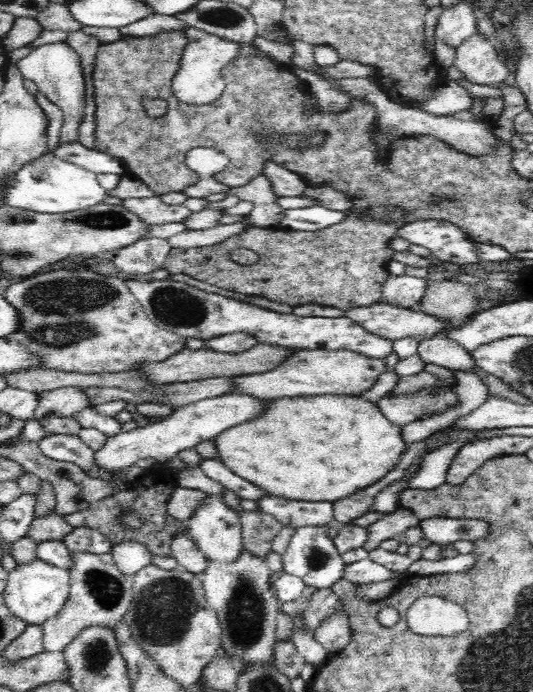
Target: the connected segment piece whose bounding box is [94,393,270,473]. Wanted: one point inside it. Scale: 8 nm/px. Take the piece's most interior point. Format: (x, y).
(187, 426)

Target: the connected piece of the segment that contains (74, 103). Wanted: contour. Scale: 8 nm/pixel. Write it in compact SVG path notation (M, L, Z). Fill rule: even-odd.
M54 42L40 45L25 56L17 64L23 78L35 82L39 92L52 103L64 111L64 122L60 131L59 146L66 142L76 142L78 138L78 126L82 124L85 110L85 78L83 75L80 55L66 42Z

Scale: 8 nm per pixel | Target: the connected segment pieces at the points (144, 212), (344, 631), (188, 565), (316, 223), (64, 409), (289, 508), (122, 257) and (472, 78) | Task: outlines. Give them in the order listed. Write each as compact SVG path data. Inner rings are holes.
M159 195L146 198L126 198L122 205L152 224L168 224L168 222L184 222L193 212L182 204L166 204Z
M344 606L335 615L324 619L314 633L314 638L330 654L346 648L351 639L348 613L344 611Z
M178 532L172 538L171 549L173 558L177 560L178 568L188 570L192 574L200 574L200 572L206 570L208 560L198 550L188 532Z
M322 205L285 209L284 216L280 218L277 227L317 232L342 222L344 218L346 218L346 211L328 209Z
M63 387L55 390L46 390L38 393L38 406L36 406L36 420L42 420L48 414L64 418L74 418L76 412L82 412L84 408L90 407L88 395L79 387Z
M264 496L256 500L260 510L274 516L283 526L331 526L335 524L333 504Z
M144 238L131 246L119 249L112 259L113 264L126 276L152 274L164 269L172 246L166 238Z
M477 32L455 48L453 65L464 75L465 82L485 87L511 79L511 70L501 61L493 43Z

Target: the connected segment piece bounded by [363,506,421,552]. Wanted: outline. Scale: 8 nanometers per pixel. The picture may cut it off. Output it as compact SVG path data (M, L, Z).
M401 506L393 514L385 515L367 527L367 541L363 547L370 552L380 547L382 541L401 538L403 532L408 528L419 527L420 522L410 509Z

